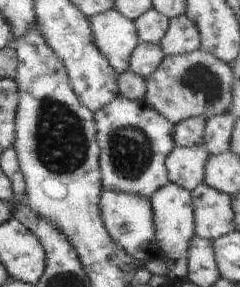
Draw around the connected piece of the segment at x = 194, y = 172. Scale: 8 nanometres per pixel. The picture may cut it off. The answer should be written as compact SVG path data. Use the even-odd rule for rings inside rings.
M206 146L175 147L165 159L169 183L191 192L204 182L205 163L209 156Z

